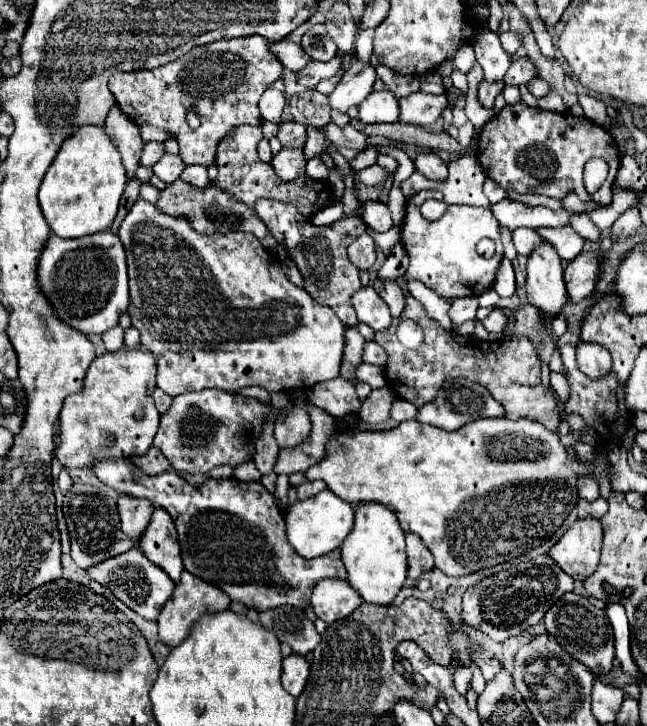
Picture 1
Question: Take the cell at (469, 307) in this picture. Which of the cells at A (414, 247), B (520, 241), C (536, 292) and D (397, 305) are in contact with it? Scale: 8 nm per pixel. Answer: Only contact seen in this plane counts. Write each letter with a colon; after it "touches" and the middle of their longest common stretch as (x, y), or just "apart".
A: touches (464, 296)
B: apart
C: apart
D: apart

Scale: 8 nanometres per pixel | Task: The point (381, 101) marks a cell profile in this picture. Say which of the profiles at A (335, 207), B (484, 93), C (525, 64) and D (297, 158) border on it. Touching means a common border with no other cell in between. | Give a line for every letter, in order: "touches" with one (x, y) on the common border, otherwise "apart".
A: apart
B: apart
C: apart
D: apart

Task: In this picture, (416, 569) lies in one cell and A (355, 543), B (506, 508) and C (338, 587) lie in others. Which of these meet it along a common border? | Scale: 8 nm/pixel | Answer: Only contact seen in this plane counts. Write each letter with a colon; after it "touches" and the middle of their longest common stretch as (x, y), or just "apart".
A: touches (406, 554)
B: touches (423, 544)
C: apart

